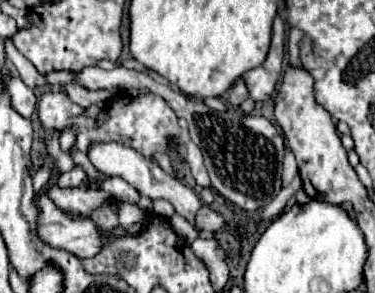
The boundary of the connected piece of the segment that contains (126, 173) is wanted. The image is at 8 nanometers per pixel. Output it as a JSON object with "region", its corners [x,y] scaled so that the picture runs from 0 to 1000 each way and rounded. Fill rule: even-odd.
{"region":[[[253,485],[253,498],[243,498],[243,512],[232,512],[232,532],[243,546],[243,560],[285,594],[285,601],[323,601],[328,614],[339,614],[376,669],[392,669],[403,683],[413,676],[440,676],[461,696],[467,724],[483,730],[488,744],[499,744],[509,765],[520,765],[520,730],[536,710],[536,683],[525,669],[525,655],[504,635],[493,635],[483,614],[451,601],[445,587],[435,587],[424,573],[424,560],[413,553],[392,553],[392,539],[381,539],[381,526],[371,526],[365,512],[349,512],[349,498],[328,498],[323,485]]]}

